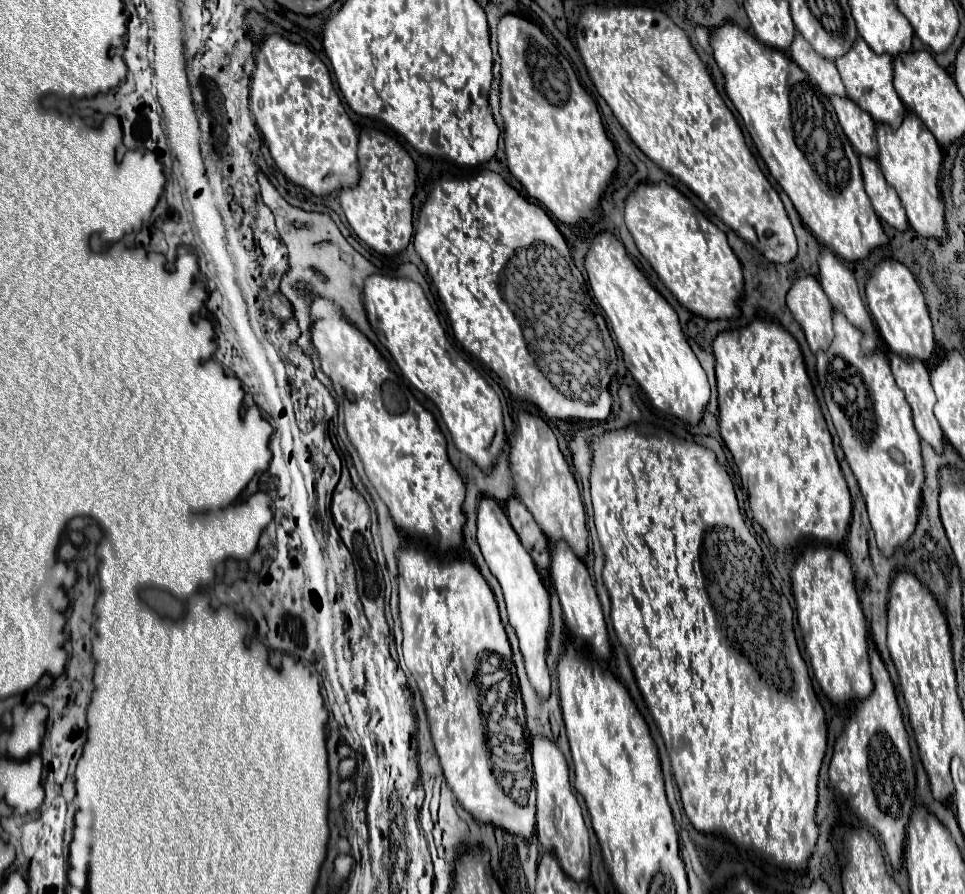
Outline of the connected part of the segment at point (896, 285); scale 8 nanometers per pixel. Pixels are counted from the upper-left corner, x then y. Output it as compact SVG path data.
M887 257L879 261L871 271L865 285L865 295L869 311L873 315L873 321L877 323L879 335L885 345L901 357L927 361L935 349L935 339L929 311L913 273L901 261Z

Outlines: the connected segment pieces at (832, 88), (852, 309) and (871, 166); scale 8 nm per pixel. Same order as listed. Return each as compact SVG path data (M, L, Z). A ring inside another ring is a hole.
M795 35L795 41L789 49L791 59L809 75L809 79L825 93L825 95L845 95L845 87L839 79L839 71L833 61L821 57L805 39L803 35Z
M823 249L819 255L819 281L833 309L841 311L855 327L863 331L863 351L879 349L881 339L871 321L871 315L863 305L857 281L853 273L843 263L839 263L835 253L829 249Z
M863 155L861 171L863 171L863 179L865 179L865 191L873 203L877 217L887 221L897 231L905 231L909 227L909 221L905 217L901 199L899 199L897 191L883 179L879 163L875 159Z

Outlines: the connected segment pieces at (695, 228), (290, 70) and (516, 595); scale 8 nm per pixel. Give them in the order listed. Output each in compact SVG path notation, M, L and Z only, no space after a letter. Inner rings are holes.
M665 181L639 183L635 191L629 193L625 199L625 223L641 255L651 263L659 279L685 309L703 319L729 319L739 313L737 299L743 291L743 273L739 259L731 251L723 231L719 231L719 227L715 227L703 213L699 213L693 207L693 203L685 195L681 195L675 187L667 185Z
M281 35L263 41L255 55L251 111L271 157L287 179L315 195L355 185L359 179L355 125L333 87L327 65L305 45L295 45Z
M483 497L479 501L477 541L479 541L481 553L483 553L489 569L491 569L491 573L497 577L497 581L503 589L505 603L507 603L507 613L509 613L509 623L519 637L519 645L521 645L521 653L523 653L523 659L525 659L525 669L527 669L529 681L535 687L535 691L539 693L539 697L547 699L549 693L551 693L551 679L549 679L547 665L545 665L547 637L549 637L549 627L551 627L549 593L545 591L531 555L521 545L521 541L519 541L517 533L513 531L505 511L491 497Z

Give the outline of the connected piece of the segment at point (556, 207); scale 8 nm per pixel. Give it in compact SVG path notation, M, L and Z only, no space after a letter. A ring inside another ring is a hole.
M503 15L497 27L501 57L499 113L505 123L505 155L513 177L525 187L529 197L547 207L561 223L577 225L599 205L599 199L617 169L617 153L609 141L599 109L593 97L581 87L571 63L557 45L541 31L539 25L517 17Z

